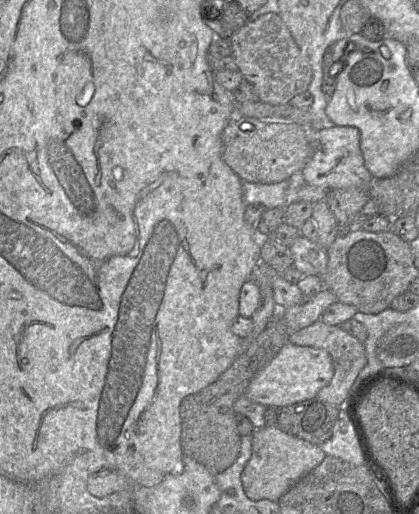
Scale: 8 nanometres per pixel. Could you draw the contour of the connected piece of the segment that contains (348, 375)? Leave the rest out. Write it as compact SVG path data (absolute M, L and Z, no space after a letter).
M321 321L293 332L290 334L288 342L298 346L324 349L330 354L334 365L334 376L331 382L318 392L316 398L334 406L343 407L356 378L368 361L364 343L341 329L340 326L327 325Z

